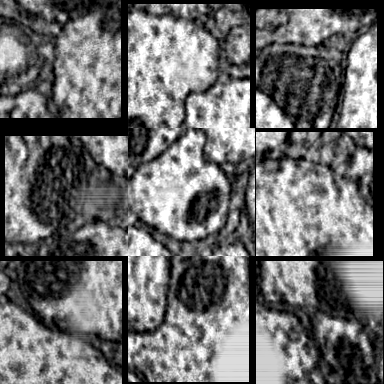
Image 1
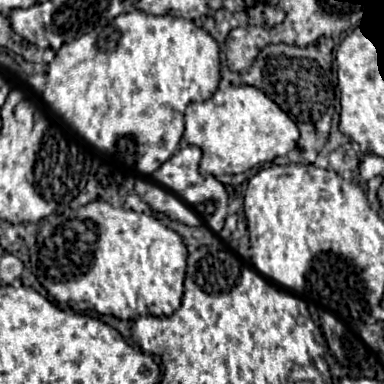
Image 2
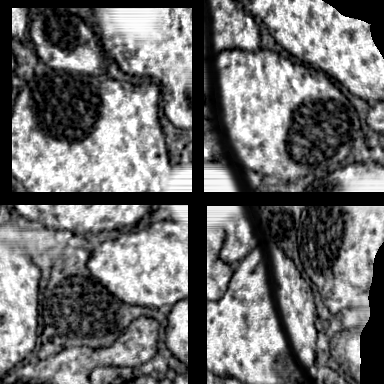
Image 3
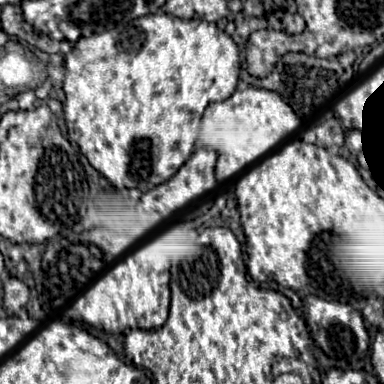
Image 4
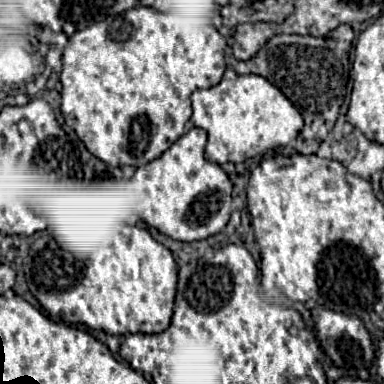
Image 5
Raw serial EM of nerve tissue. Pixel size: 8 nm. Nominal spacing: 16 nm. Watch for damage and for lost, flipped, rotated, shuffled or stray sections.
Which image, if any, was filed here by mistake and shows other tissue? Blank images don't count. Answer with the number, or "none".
none

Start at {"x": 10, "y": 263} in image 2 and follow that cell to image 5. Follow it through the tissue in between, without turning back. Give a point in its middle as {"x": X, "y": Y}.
{"x": 2, "y": 278}

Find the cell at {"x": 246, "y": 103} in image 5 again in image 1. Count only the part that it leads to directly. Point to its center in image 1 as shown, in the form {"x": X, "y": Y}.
{"x": 239, "y": 119}

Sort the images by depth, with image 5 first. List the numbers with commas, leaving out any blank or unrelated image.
5, 1, 2, 4, 3

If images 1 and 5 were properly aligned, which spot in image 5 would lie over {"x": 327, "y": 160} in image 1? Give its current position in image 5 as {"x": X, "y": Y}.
{"x": 339, "y": 156}

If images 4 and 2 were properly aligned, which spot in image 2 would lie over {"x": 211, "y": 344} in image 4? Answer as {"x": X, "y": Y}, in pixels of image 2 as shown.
{"x": 226, "y": 338}

